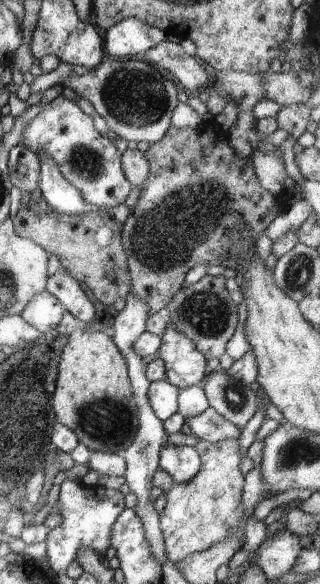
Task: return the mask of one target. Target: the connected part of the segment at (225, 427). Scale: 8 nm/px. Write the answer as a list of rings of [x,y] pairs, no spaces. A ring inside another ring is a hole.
[[[208,407],[202,414],[194,418],[186,419],[186,422],[197,439],[209,443],[236,441],[241,434],[239,428],[221,417],[212,407]]]

